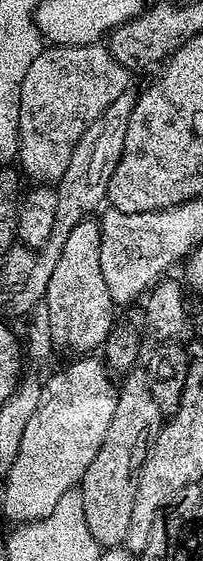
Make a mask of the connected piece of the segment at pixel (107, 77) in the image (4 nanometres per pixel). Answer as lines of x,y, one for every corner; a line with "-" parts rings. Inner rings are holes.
46,45
31,60
19,96
19,166
33,184
55,184
71,164
75,144
115,99
130,89
131,71
113,58
108,45

